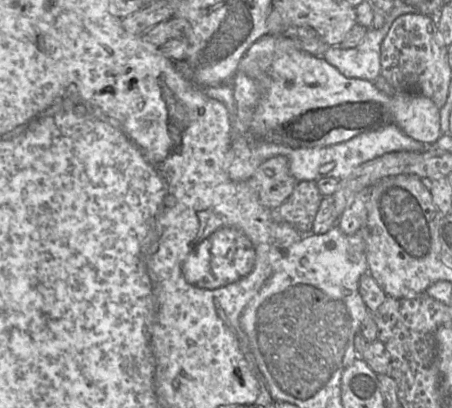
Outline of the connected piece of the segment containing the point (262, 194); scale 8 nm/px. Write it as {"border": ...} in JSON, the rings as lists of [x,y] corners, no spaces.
{"border":[[[282,155],[264,160],[247,182],[259,202],[271,211],[288,199],[298,183],[290,172],[288,158]]]}

